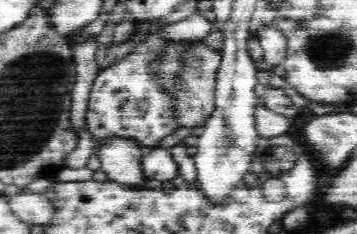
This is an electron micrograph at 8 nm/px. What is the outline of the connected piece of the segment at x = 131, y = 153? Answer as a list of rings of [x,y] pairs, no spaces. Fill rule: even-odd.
[[[112,138],[110,142],[105,142],[102,146],[96,146],[92,156],[100,159],[101,169],[106,172],[107,180],[123,184],[133,191],[147,190],[146,180],[143,171],[144,150],[137,143],[129,142],[126,139]]]

